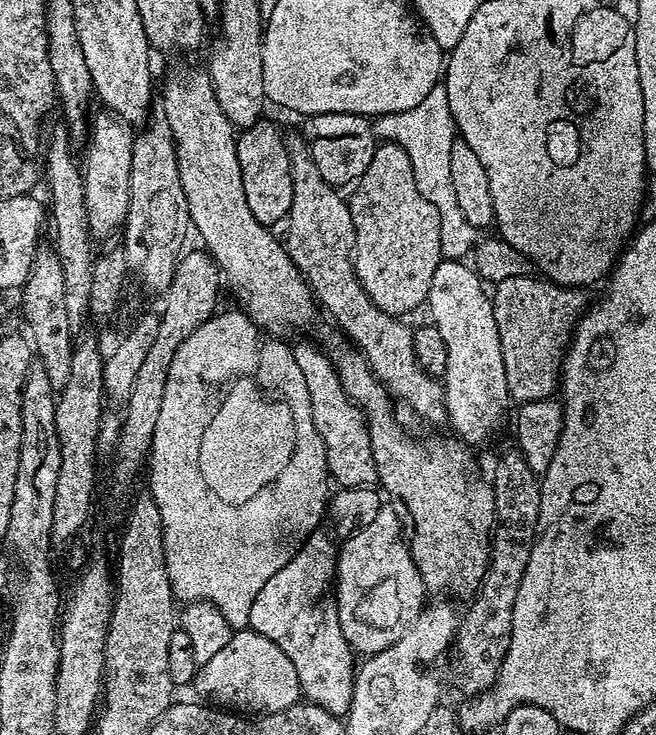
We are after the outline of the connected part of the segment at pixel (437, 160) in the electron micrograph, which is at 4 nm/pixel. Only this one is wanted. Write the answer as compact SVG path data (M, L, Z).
M443 83L436 84L414 110L402 110L394 114L375 117L374 131L381 141L397 144L406 150L410 166L414 170L414 186L426 202L438 210L442 246L440 254L446 260L464 260L478 242L478 229L462 218L458 197L454 194L454 182L450 182L450 150L458 139L456 123L450 114L450 102Z

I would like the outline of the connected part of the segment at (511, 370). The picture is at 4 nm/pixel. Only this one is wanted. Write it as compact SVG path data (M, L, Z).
M536 274L506 278L491 289L494 322L498 322L502 362L506 366L506 386L513 401L525 404L546 400L557 391L564 354L571 341L576 321L584 315L590 304L586 293L584 288L566 288L563 284L553 284L551 280Z

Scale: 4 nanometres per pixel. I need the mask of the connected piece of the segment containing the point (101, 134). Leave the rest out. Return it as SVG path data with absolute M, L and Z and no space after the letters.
M101 111L101 116L93 115L86 137L82 171L84 173L84 201L88 231L93 237L119 233L130 206L130 158L134 132L119 116Z

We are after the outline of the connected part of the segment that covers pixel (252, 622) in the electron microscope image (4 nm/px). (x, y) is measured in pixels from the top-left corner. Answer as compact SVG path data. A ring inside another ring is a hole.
M311 532L294 558L290 558L290 562L286 562L286 566L282 566L282 570L278 570L278 574L274 574L274 578L270 578L270 582L266 582L262 590L258 590L250 606L248 628L262 634L262 638L270 638L270 642L274 642L274 646L278 646L278 650L282 650L282 654L290 658L294 674L298 674L300 695L307 703L317 704L322 710L344 718L350 710L358 664L357 661L352 661L354 650L346 642L342 626L338 622L338 606L334 595L338 544L337 541L332 541L333 533L328 532Z

